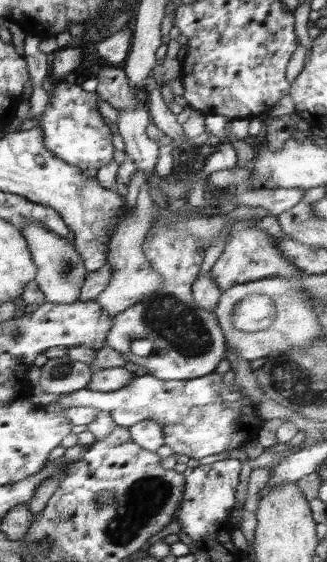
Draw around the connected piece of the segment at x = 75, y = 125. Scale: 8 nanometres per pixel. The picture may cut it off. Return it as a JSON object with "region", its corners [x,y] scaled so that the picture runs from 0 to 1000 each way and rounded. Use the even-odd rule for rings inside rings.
{"region":[[[180,142],[165,149],[162,162],[147,167],[144,187],[119,201],[98,199],[98,183],[89,178],[64,180],[52,194],[49,210],[107,214],[113,226],[135,235],[138,260],[174,281],[223,295],[245,297],[251,304],[266,299],[309,299],[346,285],[352,260],[339,256],[339,228],[315,217],[315,206],[297,192],[294,162],[266,164],[235,148],[208,148]]]}

